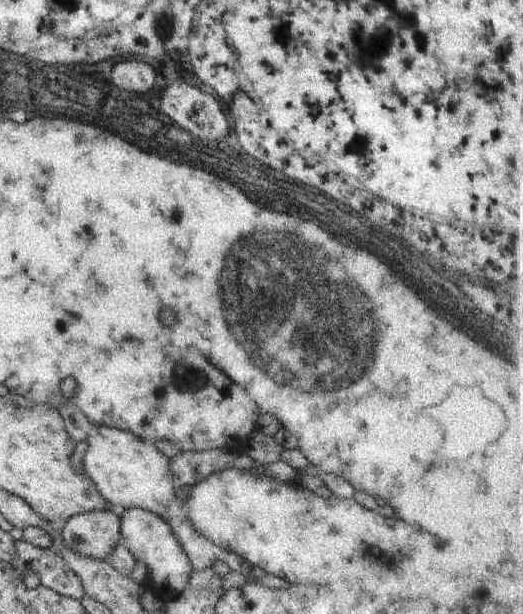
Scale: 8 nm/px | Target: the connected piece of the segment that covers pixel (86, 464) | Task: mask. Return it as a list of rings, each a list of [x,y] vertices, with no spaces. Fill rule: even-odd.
[[[93,425],[86,440],[89,448],[83,456],[83,472],[93,481],[97,490],[103,495],[106,501],[110,502],[111,506],[120,504],[125,509],[137,507],[158,514],[170,526],[174,536],[177,536],[176,539],[185,551],[193,569],[208,569],[221,560],[221,562],[225,562],[231,568],[231,571],[241,572],[248,580],[255,579],[251,574],[253,566],[250,562],[247,562],[247,560],[241,558],[238,554],[224,551],[214,542],[205,538],[198,530],[195,530],[193,523],[190,523],[190,520],[186,517],[186,508],[183,499],[177,497],[175,493],[177,488],[172,479],[171,458],[161,453],[155,447],[154,442],[140,439],[138,436],[123,429],[119,430],[118,428],[107,427],[106,425]]]

